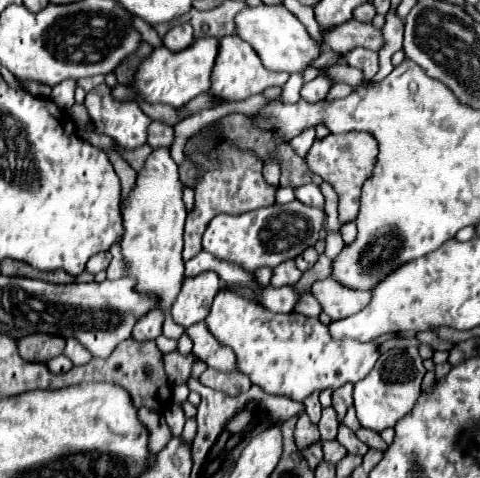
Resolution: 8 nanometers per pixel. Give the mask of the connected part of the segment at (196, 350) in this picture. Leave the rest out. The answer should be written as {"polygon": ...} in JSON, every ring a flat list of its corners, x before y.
{"polygon":[[199,322,191,328,187,328,187,336,193,340,193,354,205,362,211,368,217,368,221,372,235,370,235,354,231,354,229,348,221,346,217,340,211,338,211,334,205,328,205,322]]}

